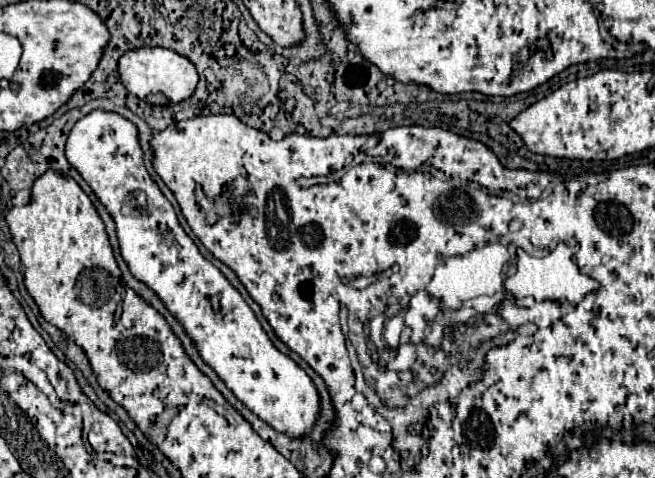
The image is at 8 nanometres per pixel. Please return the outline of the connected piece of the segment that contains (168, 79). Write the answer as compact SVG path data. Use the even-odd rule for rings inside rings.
M141 47L137 51L127 51L119 59L119 75L129 93L145 103L159 101L159 105L177 105L189 99L199 83L195 65L187 57L163 47Z

